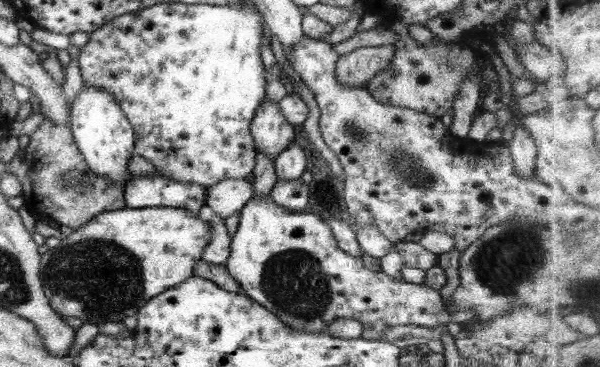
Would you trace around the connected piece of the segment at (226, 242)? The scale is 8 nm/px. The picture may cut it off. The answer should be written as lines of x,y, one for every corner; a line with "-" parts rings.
206,204
199,210
199,217
211,222
211,241
204,249
202,260
210,264
225,265
230,256
232,236
228,234
224,218
214,214

